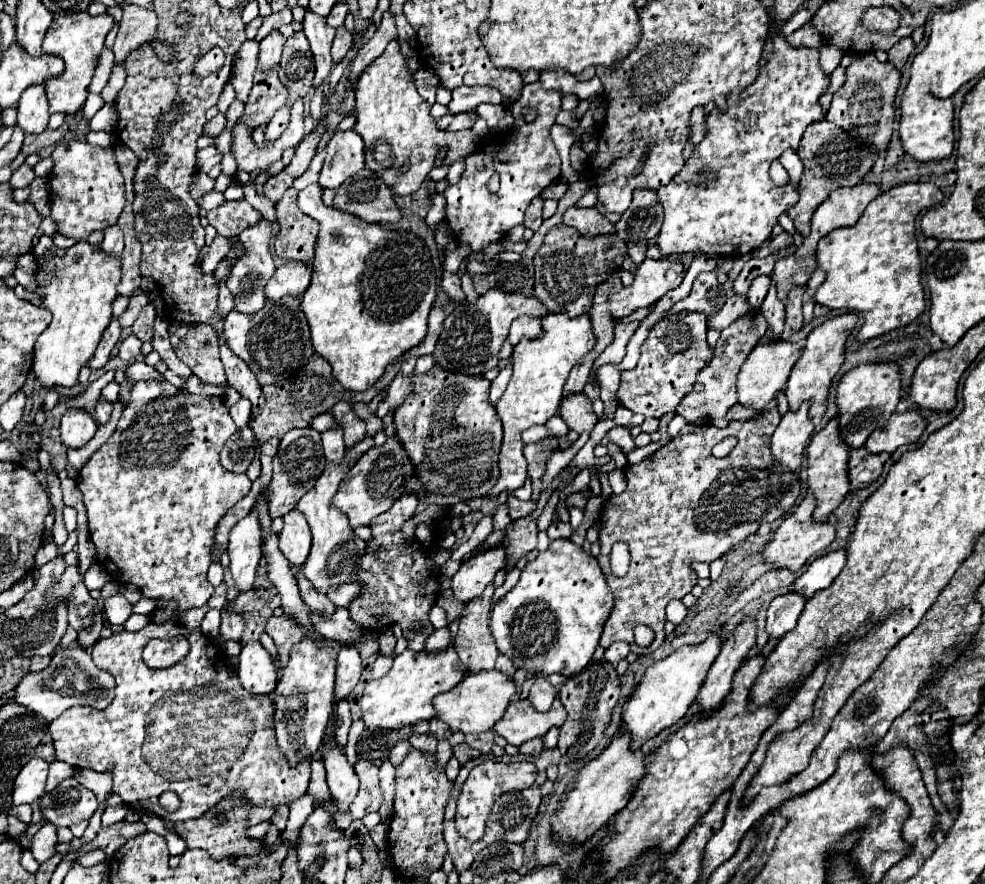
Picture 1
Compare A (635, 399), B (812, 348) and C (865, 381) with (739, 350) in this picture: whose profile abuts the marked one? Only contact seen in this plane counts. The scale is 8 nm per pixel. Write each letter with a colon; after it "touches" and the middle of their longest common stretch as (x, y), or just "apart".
A: touches (694, 382)
B: apart
C: apart

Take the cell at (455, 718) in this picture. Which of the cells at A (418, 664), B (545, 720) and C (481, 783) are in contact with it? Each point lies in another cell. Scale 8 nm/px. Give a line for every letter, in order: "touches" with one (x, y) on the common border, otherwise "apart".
A: touches (443, 692)
B: touches (503, 713)
C: apart

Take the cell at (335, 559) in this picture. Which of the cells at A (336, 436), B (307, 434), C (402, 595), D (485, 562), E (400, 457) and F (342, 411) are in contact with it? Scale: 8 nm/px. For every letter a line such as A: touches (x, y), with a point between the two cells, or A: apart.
A: touches (338, 462)
B: touches (312, 487)
C: touches (357, 561)
D: apart
E: touches (338, 486)
F: touches (356, 443)

